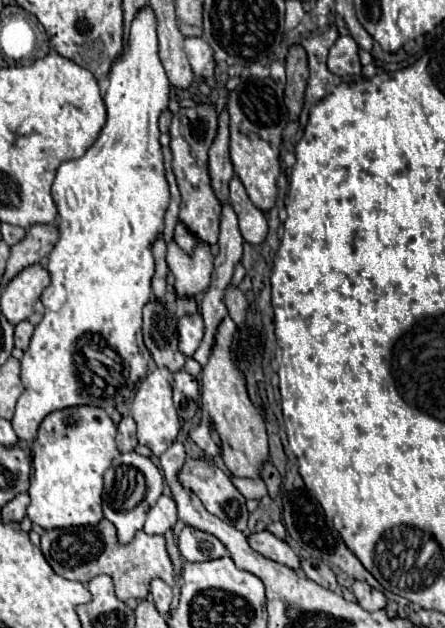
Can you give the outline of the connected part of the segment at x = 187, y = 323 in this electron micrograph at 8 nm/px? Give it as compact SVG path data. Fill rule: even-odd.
M201 313L195 315L185 315L179 319L177 323L177 331L179 331L179 351L187 357L191 357L195 353L195 349L199 347L203 333L205 333L205 325L203 325L203 317Z

